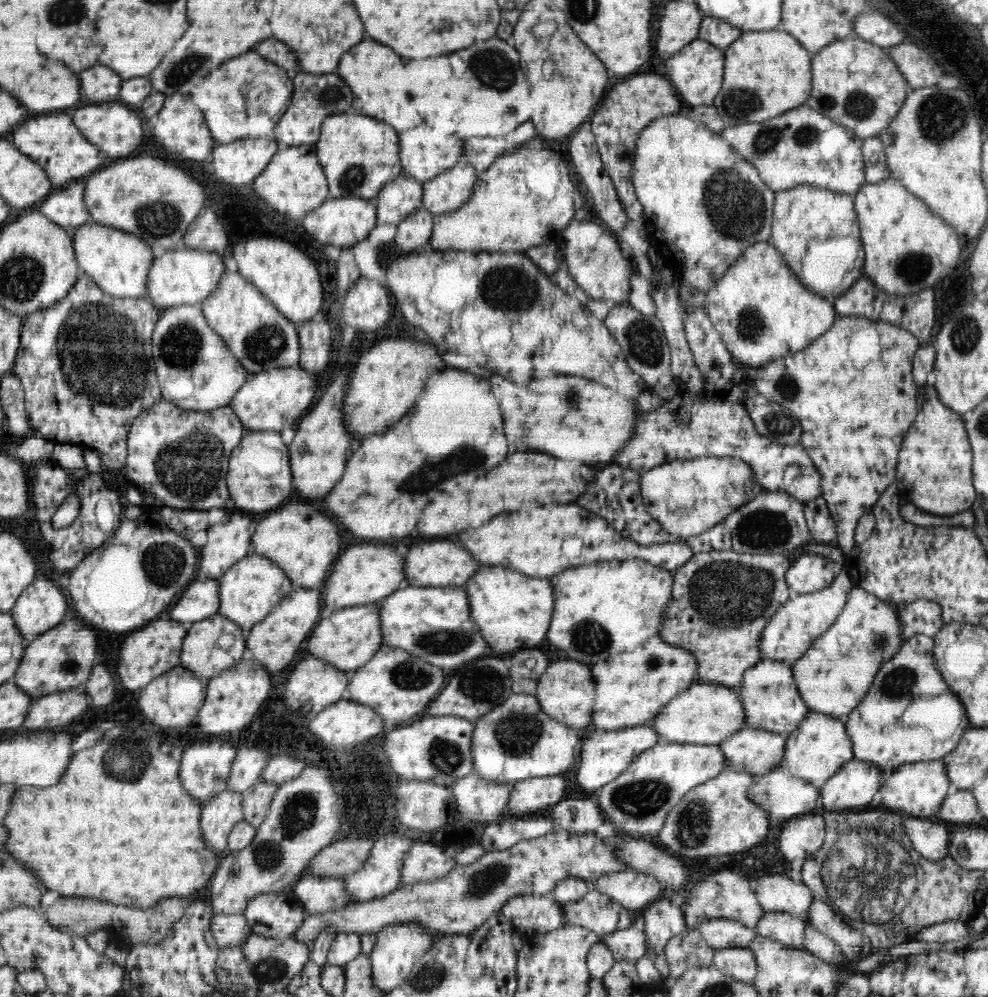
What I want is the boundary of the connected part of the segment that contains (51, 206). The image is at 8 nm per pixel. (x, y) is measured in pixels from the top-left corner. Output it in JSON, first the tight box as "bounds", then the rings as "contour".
{"bounds":[38,184,90,232],"contour":[[[70,184],[60,192],[51,194],[40,202],[38,210],[54,224],[69,232],[90,222],[88,209],[83,201],[84,184]]]}

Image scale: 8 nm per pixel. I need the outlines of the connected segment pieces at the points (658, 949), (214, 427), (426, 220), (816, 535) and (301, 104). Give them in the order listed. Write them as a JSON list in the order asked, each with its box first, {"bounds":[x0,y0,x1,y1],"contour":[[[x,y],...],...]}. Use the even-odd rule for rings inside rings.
[{"bounds":[644,898,686,980],"contour":[[[666,898],[656,899],[644,912],[645,955],[654,962],[662,980],[666,980],[671,974],[665,955],[666,943],[686,929],[682,910],[678,906],[672,906]]]},{"bounds":[126,398,246,510],"contour":[[[161,398],[137,416],[127,434],[126,478],[143,494],[160,500],[161,506],[182,510],[204,510],[210,508],[232,508],[232,497],[226,484],[229,456],[246,432],[238,416],[229,406],[215,408],[213,411],[196,412],[174,406]]]},{"bounds":[393,208,436,253],"contour":[[[425,208],[416,211],[397,226],[393,244],[414,253],[418,246],[429,243],[435,220],[436,217]]]},{"bounds":[800,495,837,544],"contour":[[[822,495],[800,507],[802,516],[806,517],[811,541],[832,544],[837,536],[836,523]]]},{"bounds":[273,72,352,149],"contour":[[[307,72],[292,75],[293,93],[284,114],[273,128],[274,139],[278,149],[315,144],[318,140],[321,124],[327,116],[346,113],[352,110],[352,92],[336,74],[312,76]]]}]

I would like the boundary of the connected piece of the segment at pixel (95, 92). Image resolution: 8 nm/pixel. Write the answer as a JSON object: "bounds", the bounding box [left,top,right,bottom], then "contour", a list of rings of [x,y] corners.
{"bounds":[80,66,122,102],"contour":[[[92,66],[80,74],[80,90],[82,100],[90,102],[110,102],[119,98],[119,88],[122,85],[120,76],[104,66]]]}

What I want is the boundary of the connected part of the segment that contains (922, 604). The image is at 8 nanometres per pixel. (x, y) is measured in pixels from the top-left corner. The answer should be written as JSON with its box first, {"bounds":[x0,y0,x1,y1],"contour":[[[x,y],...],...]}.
{"bounds":[897,599,944,640],"contour":[[[920,599],[897,606],[899,637],[907,640],[915,635],[930,638],[944,626],[940,605],[933,600]]]}

